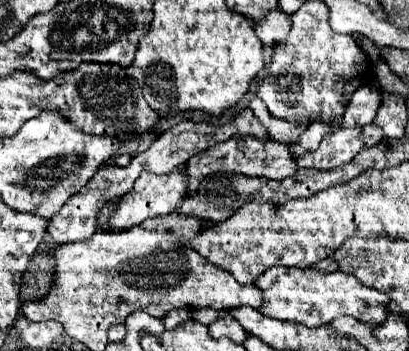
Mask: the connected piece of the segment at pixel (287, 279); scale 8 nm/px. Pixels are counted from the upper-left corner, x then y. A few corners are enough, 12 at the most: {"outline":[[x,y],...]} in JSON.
{"outline":[[269,267],[261,313],[305,327],[351,315],[375,329],[389,295],[353,275]]}

